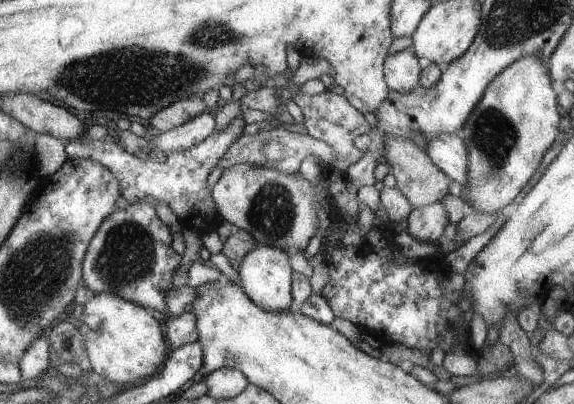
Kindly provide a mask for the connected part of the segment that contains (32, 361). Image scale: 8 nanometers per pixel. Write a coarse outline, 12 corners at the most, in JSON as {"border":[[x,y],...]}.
{"border":[[41,334],[18,362],[23,382],[41,378],[51,365]]}

